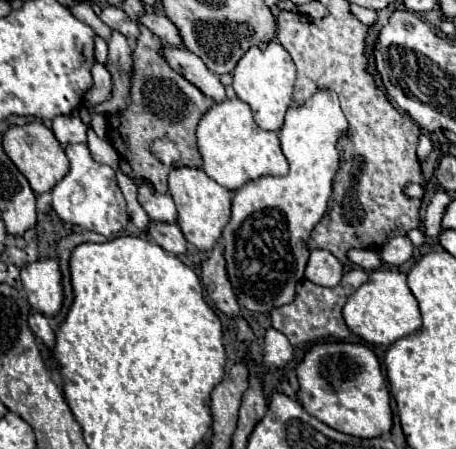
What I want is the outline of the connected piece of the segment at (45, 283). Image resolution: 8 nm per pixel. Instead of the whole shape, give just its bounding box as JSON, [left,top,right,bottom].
[21,259,63,315]

